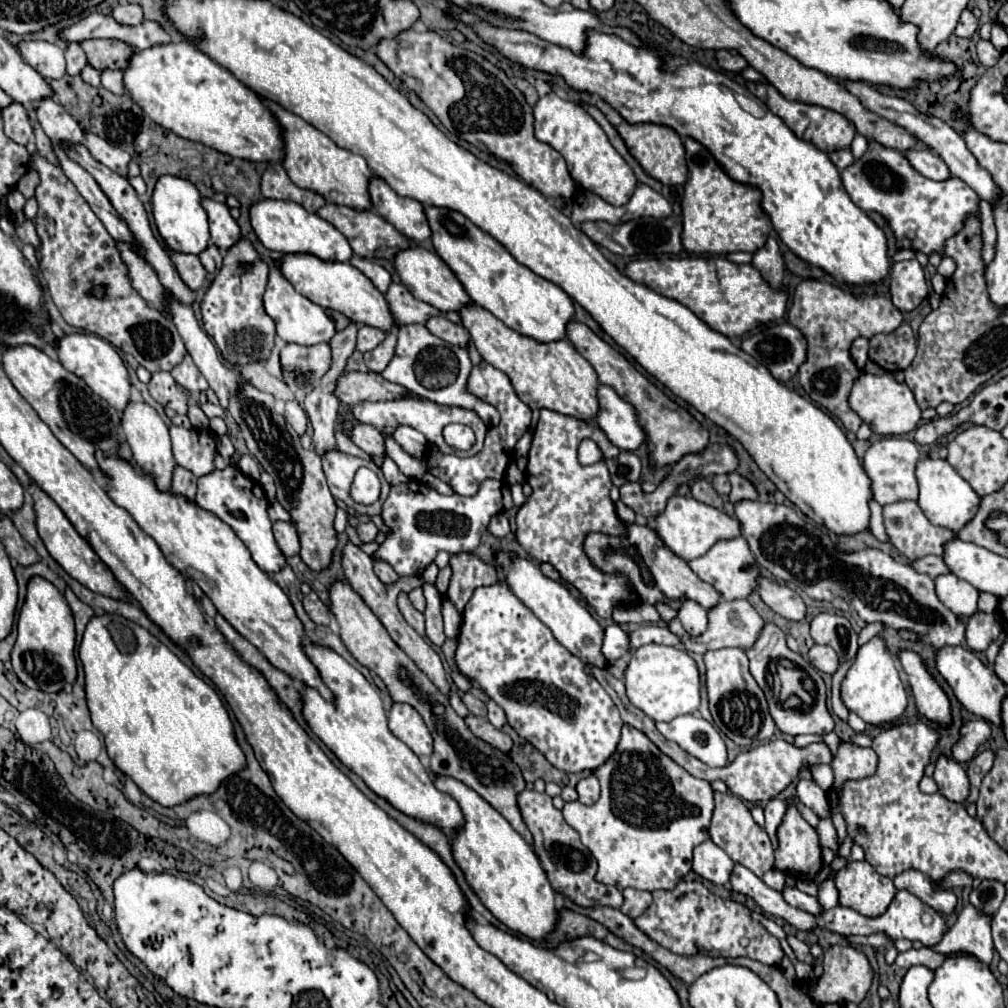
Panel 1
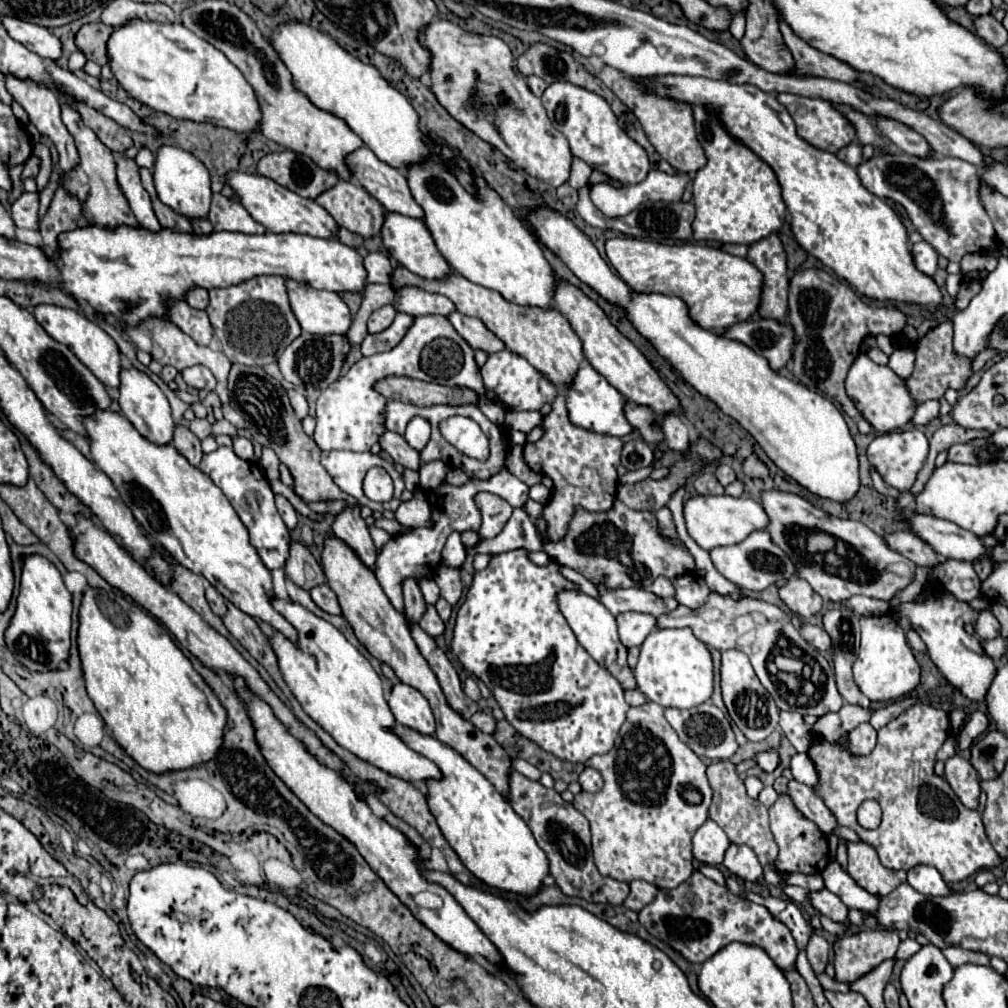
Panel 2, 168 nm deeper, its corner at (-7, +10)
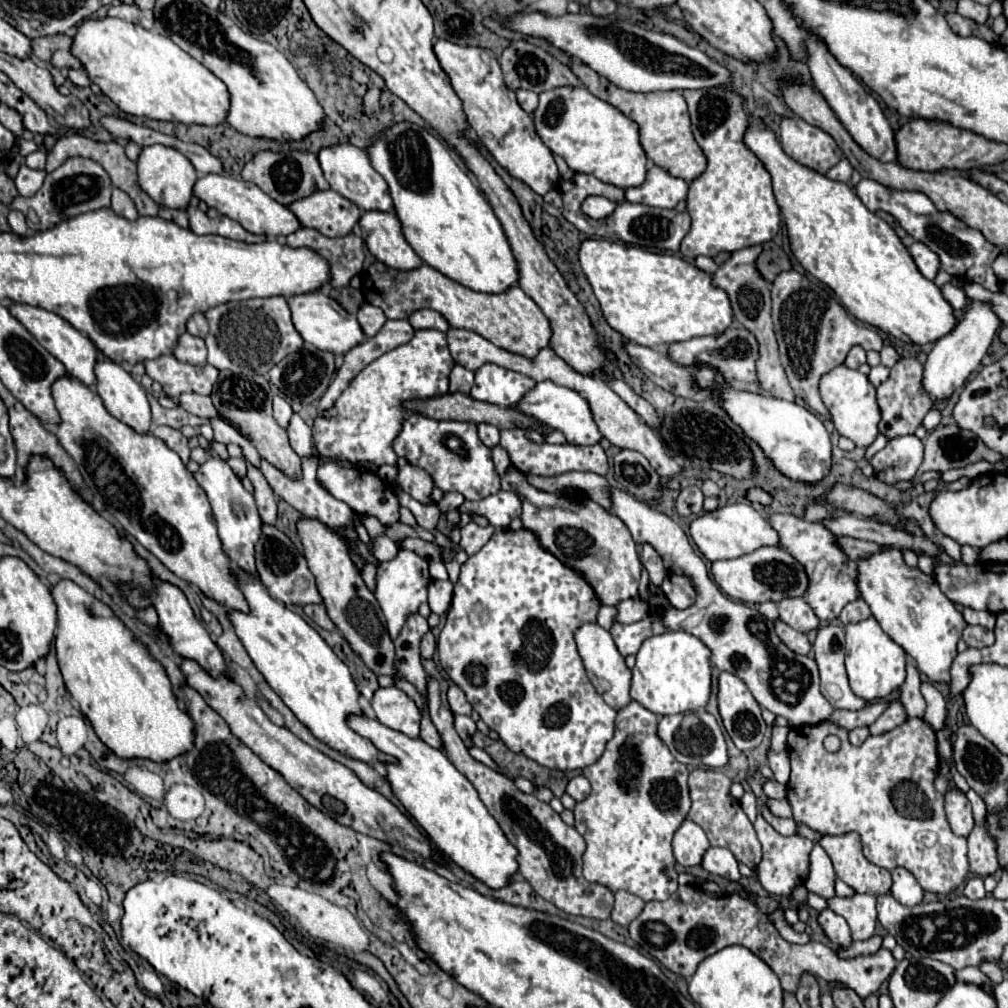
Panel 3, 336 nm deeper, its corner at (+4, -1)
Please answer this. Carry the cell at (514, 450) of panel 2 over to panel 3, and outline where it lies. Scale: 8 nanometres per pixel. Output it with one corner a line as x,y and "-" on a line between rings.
509,468
501,476
501,488
511,490
521,498
523,528
533,532
539,544
557,560
579,572
595,590
595,596
601,604
615,606
621,600
637,596
641,580
641,558
635,550
629,528
615,514
607,512
593,500
571,502
561,494
541,492
533,488
527,478
515,468

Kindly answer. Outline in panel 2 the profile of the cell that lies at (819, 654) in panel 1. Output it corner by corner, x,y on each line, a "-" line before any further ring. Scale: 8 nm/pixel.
802,623
800,635
802,635
808,643
812,643
816,649
820,649
820,651
830,649
830,645
832,645
830,635
828,635
822,627
816,627
816,625
810,625
810,623

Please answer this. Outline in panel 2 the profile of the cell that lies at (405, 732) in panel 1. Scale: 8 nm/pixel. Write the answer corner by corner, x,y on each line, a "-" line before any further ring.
396,683
392,687
392,693
388,697
388,705
394,713
394,719
414,731
420,731
424,735
432,735
436,729
432,709
426,701
426,697
404,683

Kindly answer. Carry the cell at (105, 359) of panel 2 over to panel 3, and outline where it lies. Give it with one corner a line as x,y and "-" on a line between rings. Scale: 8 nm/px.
13,304
9,308
9,312
35,336
35,340
47,350
51,352
65,368
67,368
67,374
81,380
83,384
87,386
95,386
97,384
97,378
95,378
95,364
97,364
97,350
93,346
93,342
81,334
79,330
75,330
67,320
63,320
61,316
49,312
49,310
43,310
43,308
37,308
37,306
29,306
29,304

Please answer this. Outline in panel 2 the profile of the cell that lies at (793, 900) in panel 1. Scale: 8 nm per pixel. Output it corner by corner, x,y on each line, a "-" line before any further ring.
828,889
810,893
810,905
814,909
818,909
822,915
836,921
836,923
846,923
848,921
848,907
840,901
838,895
830,893

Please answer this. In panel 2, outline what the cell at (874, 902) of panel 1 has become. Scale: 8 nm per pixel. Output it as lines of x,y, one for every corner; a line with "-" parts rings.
846,841
846,849
848,849
848,875
856,883
860,883
860,887
864,887
866,891
884,897
906,881
906,871
894,871
884,867
872,845
864,841
858,843

